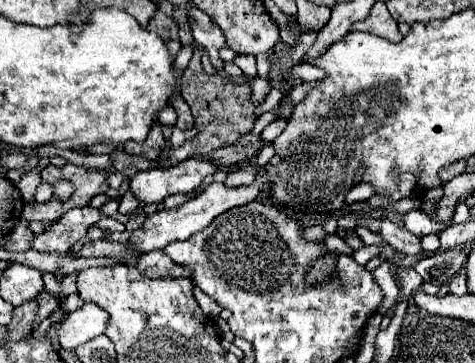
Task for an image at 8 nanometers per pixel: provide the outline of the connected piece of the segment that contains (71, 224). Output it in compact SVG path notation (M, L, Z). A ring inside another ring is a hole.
M80 207L64 213L60 221L46 227L44 233L34 237L32 249L36 251L70 251L70 247L82 239L92 225L102 219L102 211L94 207Z

